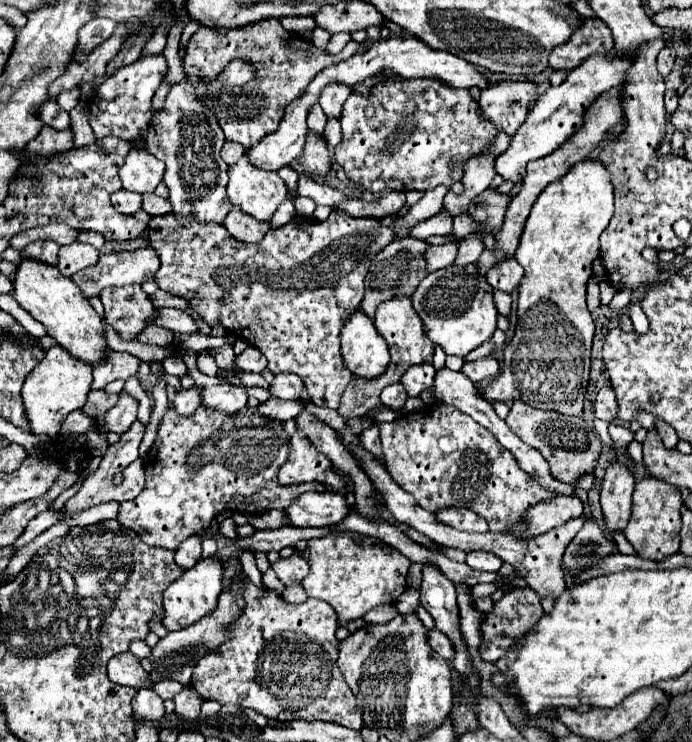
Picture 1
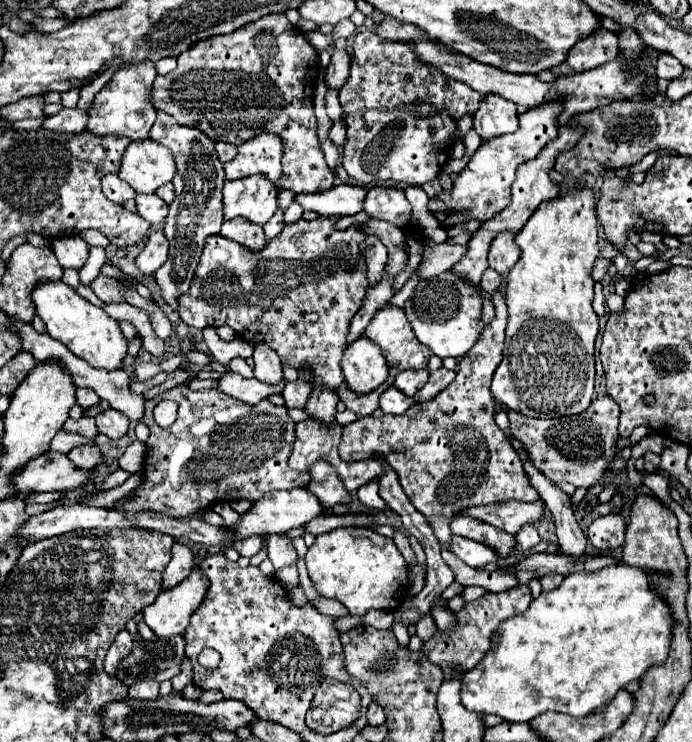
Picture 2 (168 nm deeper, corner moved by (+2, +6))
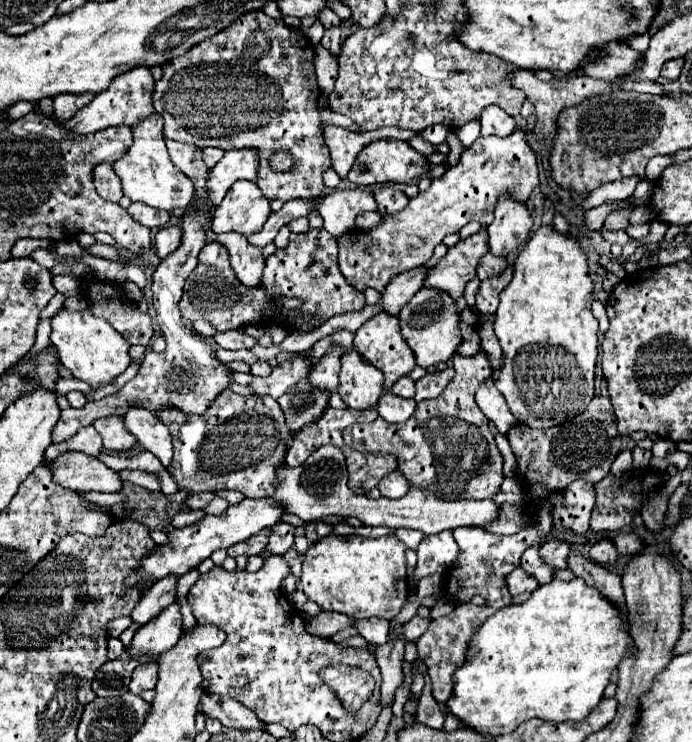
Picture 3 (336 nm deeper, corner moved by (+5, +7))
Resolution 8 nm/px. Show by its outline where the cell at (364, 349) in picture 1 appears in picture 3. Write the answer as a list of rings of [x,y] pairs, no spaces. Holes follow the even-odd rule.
[[[349,350],[341,356],[339,380],[339,394],[353,410],[371,408],[381,398],[381,370],[373,368],[373,364],[369,364],[357,350]]]

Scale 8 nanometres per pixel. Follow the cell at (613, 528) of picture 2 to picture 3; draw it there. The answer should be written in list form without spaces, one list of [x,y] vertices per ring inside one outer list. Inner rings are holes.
[[[603,536],[595,540],[595,544],[589,550],[589,558],[597,564],[613,564],[617,560],[617,548],[613,548],[613,540],[609,536]]]

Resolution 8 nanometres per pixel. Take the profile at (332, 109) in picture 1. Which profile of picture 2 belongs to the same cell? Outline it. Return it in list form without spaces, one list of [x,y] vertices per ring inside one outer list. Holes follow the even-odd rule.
[[[334,47],[334,53],[332,53],[328,69],[326,69],[328,89],[340,89],[344,79],[348,79],[348,73],[350,73],[350,55],[348,55],[348,51]]]

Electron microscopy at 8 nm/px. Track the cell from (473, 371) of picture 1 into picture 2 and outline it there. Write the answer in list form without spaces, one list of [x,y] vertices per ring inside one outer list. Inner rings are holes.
[[[440,367],[438,371],[430,373],[428,383],[414,395],[414,399],[416,399],[416,401],[428,401],[428,399],[432,399],[434,395],[438,395],[440,391],[444,391],[452,381],[454,381],[454,373],[448,371],[448,369],[444,369],[444,367]]]

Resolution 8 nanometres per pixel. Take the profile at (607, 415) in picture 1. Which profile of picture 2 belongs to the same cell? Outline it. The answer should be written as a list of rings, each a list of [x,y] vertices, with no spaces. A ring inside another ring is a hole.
[[[604,395],[593,400],[588,409],[582,413],[582,417],[588,421],[586,425],[582,425],[584,421],[580,421],[580,415],[546,419],[536,423],[536,419],[532,417],[528,419],[516,411],[508,411],[512,435],[528,451],[528,455],[532,457],[530,461],[538,471],[542,471],[550,481],[568,481],[574,487],[592,487],[600,483],[604,471],[608,469],[616,455],[618,403],[610,395]]]

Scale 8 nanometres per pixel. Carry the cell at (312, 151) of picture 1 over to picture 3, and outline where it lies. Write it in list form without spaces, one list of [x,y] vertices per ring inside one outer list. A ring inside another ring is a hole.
[[[249,12],[249,14],[243,14],[241,18],[237,18],[229,28],[221,30],[217,36],[209,38],[209,40],[203,40],[201,44],[193,46],[185,56],[179,56],[177,60],[169,60],[163,64],[163,76],[159,82],[155,82],[155,92],[153,92],[153,108],[155,112],[159,112],[165,120],[165,126],[163,126],[163,132],[167,138],[171,140],[179,140],[179,142],[187,142],[187,144],[195,144],[199,148],[205,148],[205,146],[217,146],[217,148],[223,148],[223,150],[235,150],[235,148],[257,148],[261,150],[261,168],[259,168],[259,180],[257,180],[257,186],[263,190],[263,194],[269,198],[269,200],[283,200],[283,202],[289,202],[293,198],[317,198],[321,192],[323,192],[323,180],[321,180],[321,174],[331,166],[331,160],[329,160],[329,150],[323,142],[323,130],[321,130],[321,118],[317,114],[317,100],[319,100],[319,88],[317,88],[317,80],[315,80],[315,68],[313,68],[313,58],[315,58],[315,48],[313,44],[309,42],[309,38],[301,32],[301,30],[295,30],[295,28],[289,28],[281,18],[269,18],[265,12]],[[275,152],[289,152],[293,158],[295,158],[295,166],[289,170],[289,172],[275,172],[271,166],[269,166],[269,160],[271,160],[271,154]]]

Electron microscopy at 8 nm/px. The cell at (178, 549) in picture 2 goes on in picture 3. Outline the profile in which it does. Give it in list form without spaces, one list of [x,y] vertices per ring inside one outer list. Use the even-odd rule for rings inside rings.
[[[165,576],[161,580],[157,580],[141,598],[141,602],[135,606],[135,610],[131,612],[131,618],[135,624],[147,624],[149,620],[153,620],[165,606],[173,604],[177,600],[175,596],[175,588],[177,588],[177,578],[175,576]]]

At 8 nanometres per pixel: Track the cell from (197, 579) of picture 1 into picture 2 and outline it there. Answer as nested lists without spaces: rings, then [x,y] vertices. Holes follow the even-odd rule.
[[[194,569],[188,579],[176,585],[176,589],[162,591],[156,601],[142,611],[146,625],[156,637],[182,635],[188,627],[192,609],[196,609],[196,605],[200,605],[200,597],[204,597],[204,589],[208,589],[208,581],[200,577],[200,569]]]

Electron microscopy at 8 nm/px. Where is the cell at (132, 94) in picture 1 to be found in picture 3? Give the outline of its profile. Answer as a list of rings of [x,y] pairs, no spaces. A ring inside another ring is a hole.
[[[133,68],[121,76],[117,76],[113,80],[113,84],[105,90],[99,92],[85,108],[81,108],[69,122],[65,122],[63,126],[75,134],[91,134],[91,132],[99,132],[103,128],[109,126],[117,126],[117,124],[125,124],[125,126],[133,126],[141,120],[145,120],[145,116],[153,114],[153,106],[151,106],[151,94],[153,94],[153,86],[155,80],[151,76],[149,68]]]

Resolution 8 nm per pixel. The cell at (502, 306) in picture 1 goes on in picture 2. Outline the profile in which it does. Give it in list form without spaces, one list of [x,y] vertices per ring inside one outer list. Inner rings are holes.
[[[486,269],[484,271],[484,275],[482,275],[482,281],[480,281],[480,287],[486,291],[486,293],[494,293],[498,287],[500,287],[500,283],[502,283],[502,277],[500,277],[500,273],[496,273],[494,269]]]

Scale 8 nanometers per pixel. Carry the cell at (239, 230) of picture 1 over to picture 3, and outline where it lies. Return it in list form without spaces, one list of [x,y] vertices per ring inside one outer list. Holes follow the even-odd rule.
[[[237,232],[221,234],[217,236],[217,242],[229,250],[231,268],[235,270],[235,276],[245,286],[259,286],[263,276],[263,266],[265,266],[263,248],[261,250],[253,248],[247,236],[237,236]]]

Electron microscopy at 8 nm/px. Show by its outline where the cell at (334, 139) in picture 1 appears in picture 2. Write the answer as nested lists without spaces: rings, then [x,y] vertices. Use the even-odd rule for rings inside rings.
[[[328,89],[326,93],[326,113],[332,121],[340,121],[342,113],[340,113],[340,103],[338,103],[338,91],[336,89]]]

